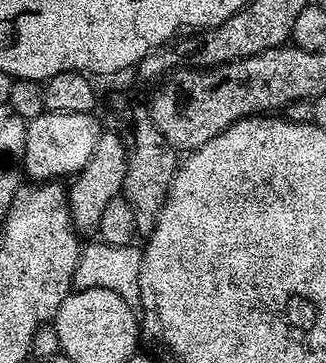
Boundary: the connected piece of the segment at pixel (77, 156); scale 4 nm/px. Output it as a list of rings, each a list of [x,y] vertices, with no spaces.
[[[45,111],[37,118],[27,121],[22,171],[27,171],[31,175],[28,177],[35,182],[55,182],[63,178],[59,176],[74,177],[85,166],[85,162],[89,162],[93,149],[97,146],[101,125],[95,118],[89,112],[65,114]]]

